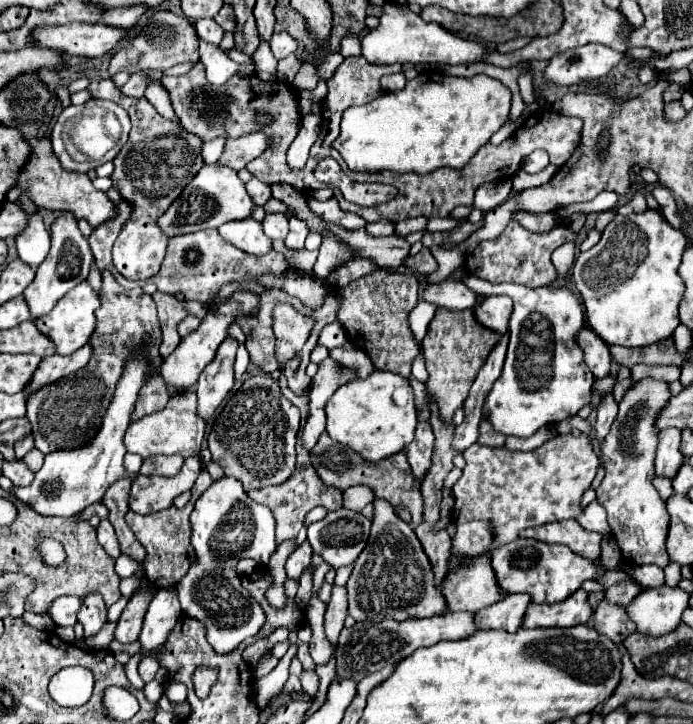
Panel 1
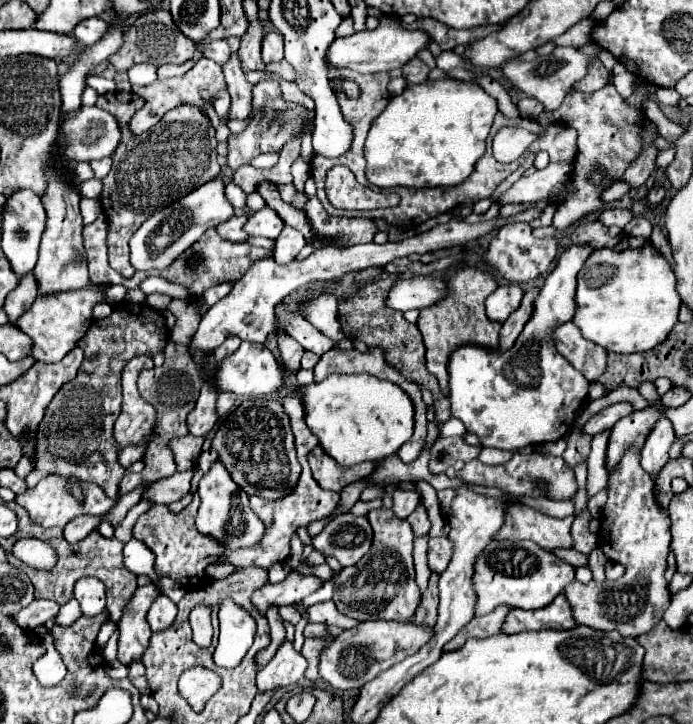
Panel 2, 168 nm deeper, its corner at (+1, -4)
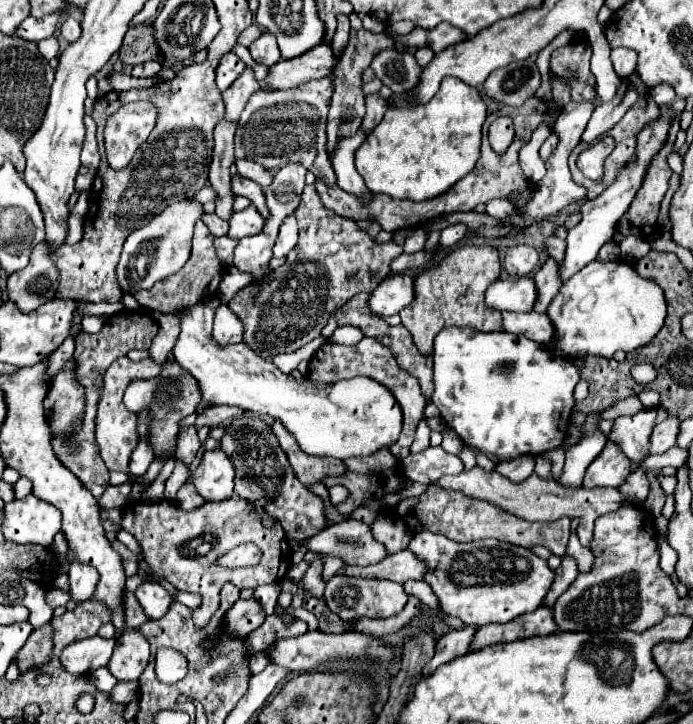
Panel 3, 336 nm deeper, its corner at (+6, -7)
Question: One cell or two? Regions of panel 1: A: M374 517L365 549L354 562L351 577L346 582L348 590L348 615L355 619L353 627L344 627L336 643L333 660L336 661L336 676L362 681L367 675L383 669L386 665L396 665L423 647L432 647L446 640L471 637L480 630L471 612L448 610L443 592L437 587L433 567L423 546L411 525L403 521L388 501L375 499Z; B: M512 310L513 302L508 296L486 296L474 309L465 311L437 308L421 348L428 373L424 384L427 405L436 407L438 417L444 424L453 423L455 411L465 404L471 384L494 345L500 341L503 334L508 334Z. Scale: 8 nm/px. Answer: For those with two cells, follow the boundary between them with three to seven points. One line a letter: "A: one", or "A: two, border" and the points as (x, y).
A: two, border (447, 610), (432, 616), (409, 617), (400, 621), (385, 618), (356, 622)
B: two, border (474, 309), (473, 316), (480, 324), (501, 335)

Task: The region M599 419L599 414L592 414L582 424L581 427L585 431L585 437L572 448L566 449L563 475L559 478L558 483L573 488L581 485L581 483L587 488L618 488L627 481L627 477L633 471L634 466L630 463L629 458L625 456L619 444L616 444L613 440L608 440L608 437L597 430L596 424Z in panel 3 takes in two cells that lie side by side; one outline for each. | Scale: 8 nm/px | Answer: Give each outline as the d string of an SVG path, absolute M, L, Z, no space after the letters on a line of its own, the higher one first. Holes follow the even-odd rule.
M592 414L582 424L585 437L572 448L566 449L563 475L559 478L558 483L573 488L583 483L589 464L597 458L598 454L603 451L605 443L608 442L608 437L597 430L596 424L599 419L599 414Z
M608 440L603 451L598 454L585 471L583 485L587 488L621 487L627 481L633 468L634 466L625 456L619 444L613 440Z

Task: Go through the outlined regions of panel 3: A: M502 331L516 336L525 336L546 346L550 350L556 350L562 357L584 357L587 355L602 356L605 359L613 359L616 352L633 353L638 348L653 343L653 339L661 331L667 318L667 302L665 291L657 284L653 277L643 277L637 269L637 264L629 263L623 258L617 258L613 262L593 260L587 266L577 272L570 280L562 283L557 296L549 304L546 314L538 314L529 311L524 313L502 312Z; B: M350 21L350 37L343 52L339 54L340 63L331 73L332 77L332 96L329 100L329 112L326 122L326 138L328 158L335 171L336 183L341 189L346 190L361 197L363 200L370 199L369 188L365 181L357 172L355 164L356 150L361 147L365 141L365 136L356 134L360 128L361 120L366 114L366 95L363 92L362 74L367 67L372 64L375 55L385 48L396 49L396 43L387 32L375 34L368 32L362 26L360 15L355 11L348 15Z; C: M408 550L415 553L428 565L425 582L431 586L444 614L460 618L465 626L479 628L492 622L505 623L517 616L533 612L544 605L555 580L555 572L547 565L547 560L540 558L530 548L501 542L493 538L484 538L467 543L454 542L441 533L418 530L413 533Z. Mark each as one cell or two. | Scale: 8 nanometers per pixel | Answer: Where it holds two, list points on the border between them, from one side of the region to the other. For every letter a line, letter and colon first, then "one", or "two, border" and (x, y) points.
A: two, border (546, 313), (554, 328), (556, 349)
B: two, border (355, 134), (343, 135), (328, 153)
C: one

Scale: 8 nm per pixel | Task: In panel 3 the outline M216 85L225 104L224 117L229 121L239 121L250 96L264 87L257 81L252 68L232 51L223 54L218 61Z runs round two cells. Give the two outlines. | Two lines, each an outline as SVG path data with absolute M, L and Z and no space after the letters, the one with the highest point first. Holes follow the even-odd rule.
M226 52L221 56L216 68L216 85L218 91L224 92L233 84L245 69L245 63L234 52Z
M245 66L243 72L233 81L233 84L222 92L226 120L239 121L250 96L263 87L263 84L257 81L252 68Z

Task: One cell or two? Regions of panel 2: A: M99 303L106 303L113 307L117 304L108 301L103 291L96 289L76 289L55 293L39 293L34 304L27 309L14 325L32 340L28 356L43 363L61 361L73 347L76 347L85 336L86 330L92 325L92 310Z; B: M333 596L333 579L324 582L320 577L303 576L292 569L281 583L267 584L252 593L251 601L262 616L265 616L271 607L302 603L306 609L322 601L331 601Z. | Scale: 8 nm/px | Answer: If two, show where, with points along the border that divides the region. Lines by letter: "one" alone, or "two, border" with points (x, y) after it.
A: one
B: two, border (325, 582), (316, 590), (310, 592), (301, 602)

